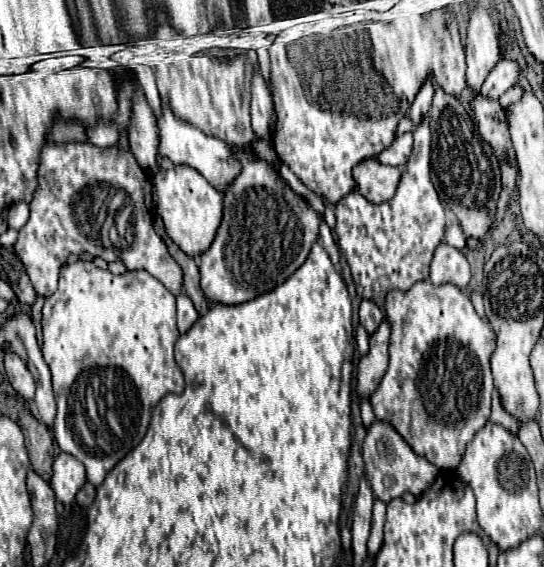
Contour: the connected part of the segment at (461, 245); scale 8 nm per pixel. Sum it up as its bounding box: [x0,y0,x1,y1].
[445,222,467,250]

